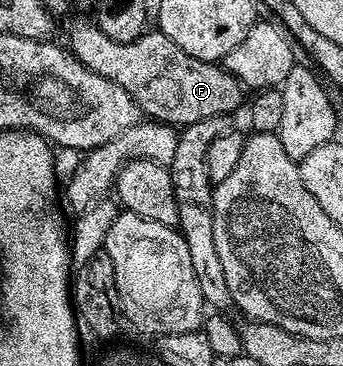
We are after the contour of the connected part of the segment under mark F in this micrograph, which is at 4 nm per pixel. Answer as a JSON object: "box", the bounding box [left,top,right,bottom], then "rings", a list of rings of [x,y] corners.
{"box":[69,17,244,127],"rings":[[[78,17],[70,25],[70,45],[69,52],[78,58],[78,62],[84,67],[88,67],[96,75],[104,79],[112,79],[112,83],[120,83],[128,95],[138,104],[139,110],[147,118],[163,121],[166,125],[175,127],[185,127],[192,123],[200,123],[200,119],[212,119],[213,117],[224,117],[233,114],[233,109],[243,108],[244,86],[237,77],[233,77],[221,64],[204,59],[196,59],[188,55],[188,51],[176,47],[168,35],[160,31],[147,31],[140,39],[132,43],[116,43],[100,31],[100,27],[90,18]]]}

